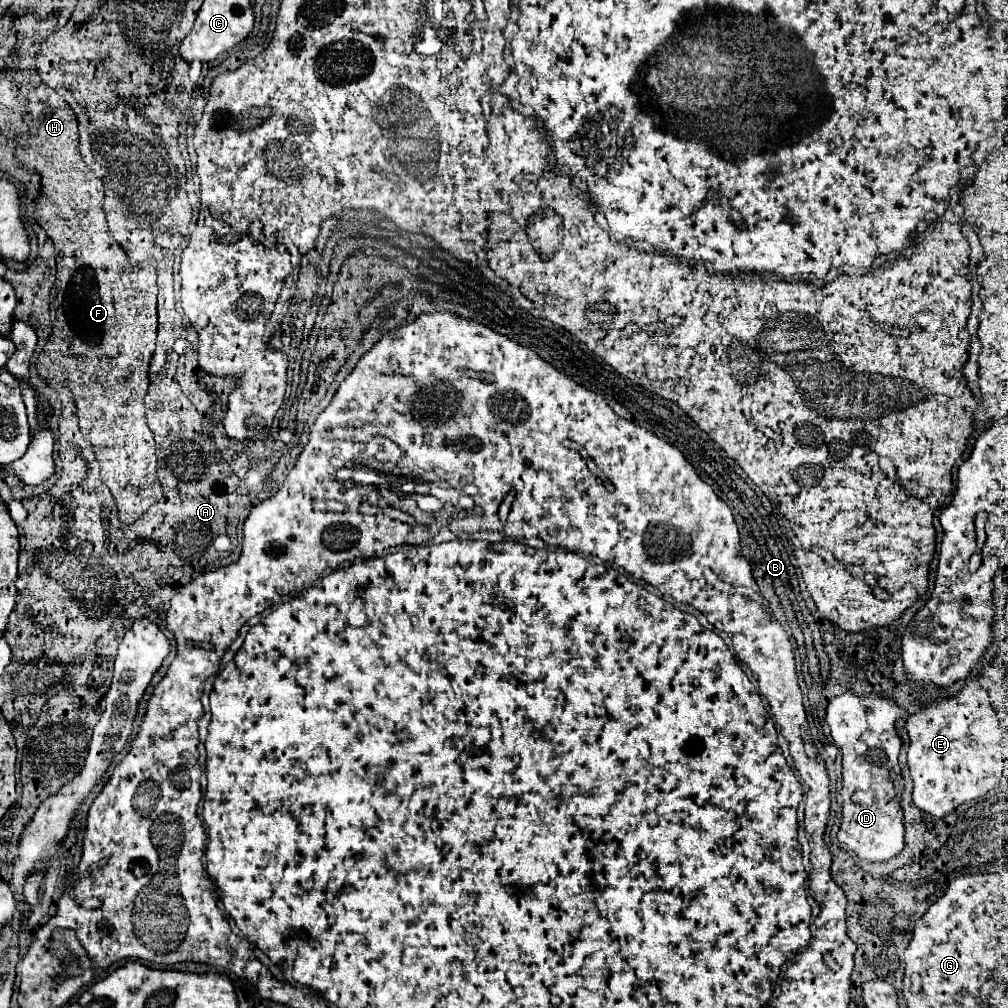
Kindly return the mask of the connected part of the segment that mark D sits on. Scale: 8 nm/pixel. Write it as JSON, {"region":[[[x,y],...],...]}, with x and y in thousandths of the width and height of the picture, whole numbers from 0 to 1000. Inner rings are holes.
{"region":[[[837,687],[823,694],[819,702],[819,718],[825,724],[825,732],[835,744],[835,817],[831,823],[831,835],[845,843],[851,851],[859,855],[879,855],[887,849],[891,849],[897,843],[897,817],[895,817],[895,802],[891,792],[891,782],[885,774],[885,764],[893,766],[891,762],[891,746],[895,742],[895,734],[889,726],[887,716],[901,708],[901,712],[908,706],[899,706],[897,700],[889,698],[887,692],[877,688],[857,688],[849,690],[847,687]]]}

